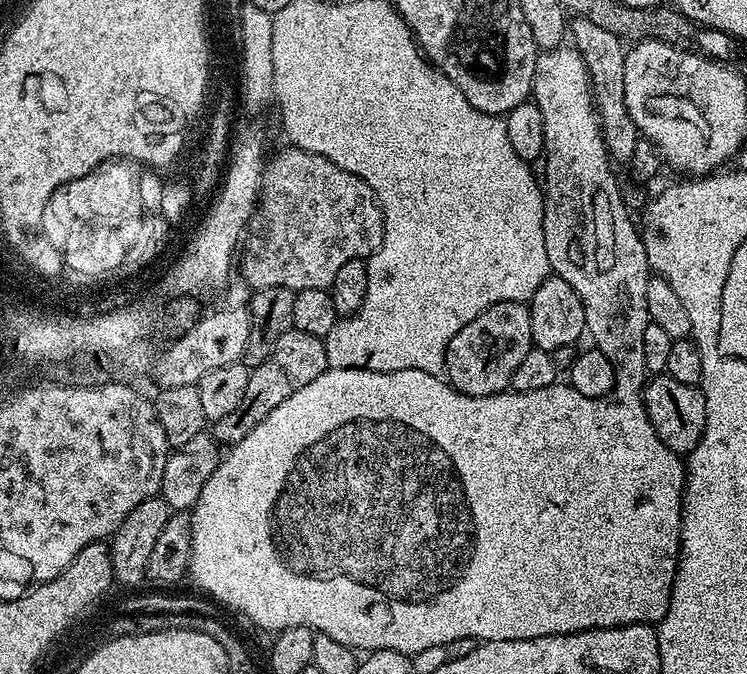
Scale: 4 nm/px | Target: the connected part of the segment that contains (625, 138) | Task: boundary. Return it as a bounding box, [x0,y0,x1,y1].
[570,18,642,165]

